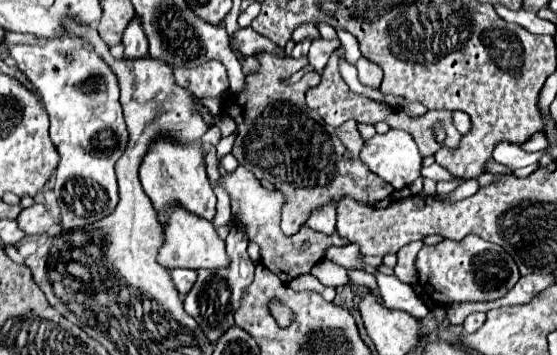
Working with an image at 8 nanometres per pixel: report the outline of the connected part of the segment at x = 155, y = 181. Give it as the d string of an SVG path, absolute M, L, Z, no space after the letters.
M167 134L157 136L141 160L139 180L141 180L145 194L151 198L151 202L159 210L167 202L179 202L189 212L203 216L207 220L211 220L215 214L217 198L213 194L209 176L205 172L205 150L203 150L201 142L185 142L183 144Z

